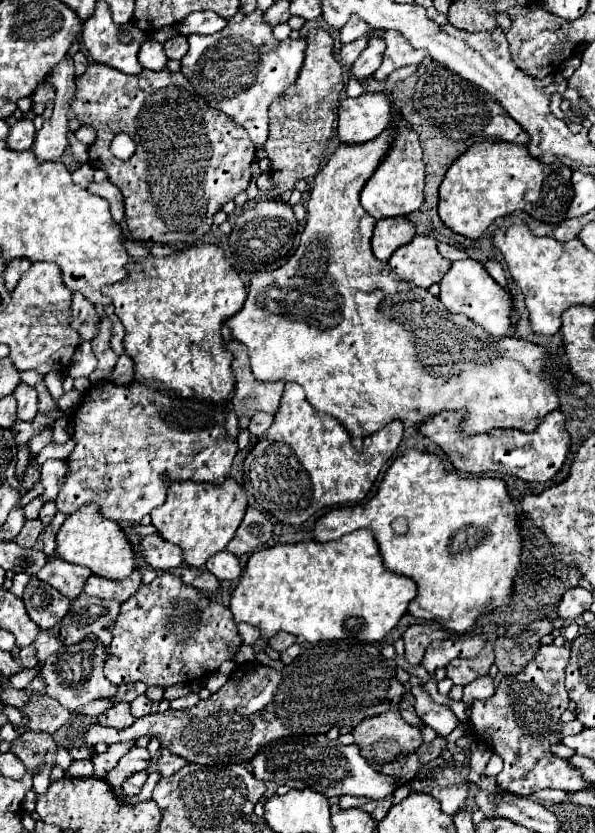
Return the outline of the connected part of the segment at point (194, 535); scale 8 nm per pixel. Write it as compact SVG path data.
M226 478L224 484L206 484L206 482L176 482L168 488L166 502L150 512L152 524L158 528L160 536L172 544L178 544L184 550L184 562L188 566L204 566L206 560L232 540L236 528L240 526L246 512L246 492L234 478Z

